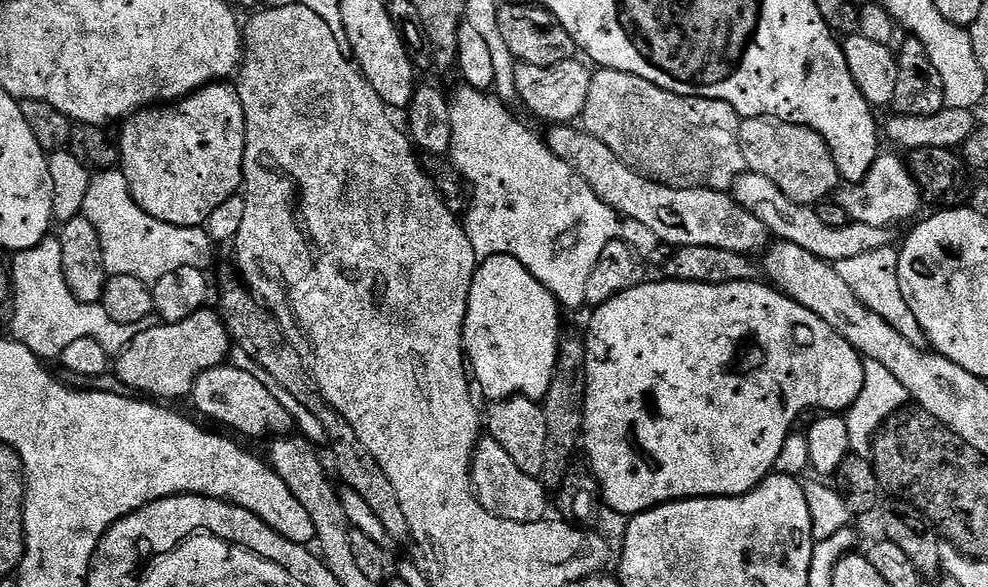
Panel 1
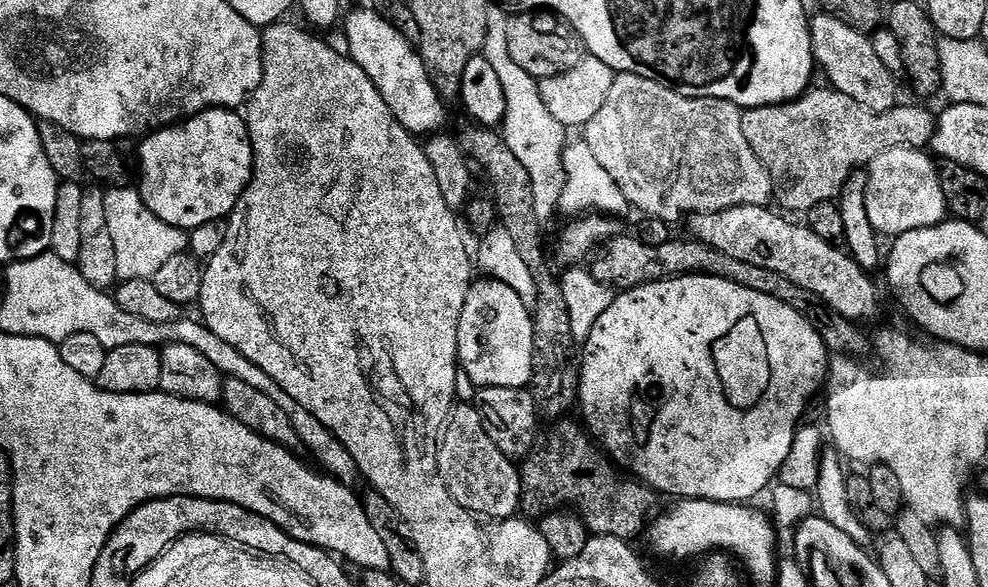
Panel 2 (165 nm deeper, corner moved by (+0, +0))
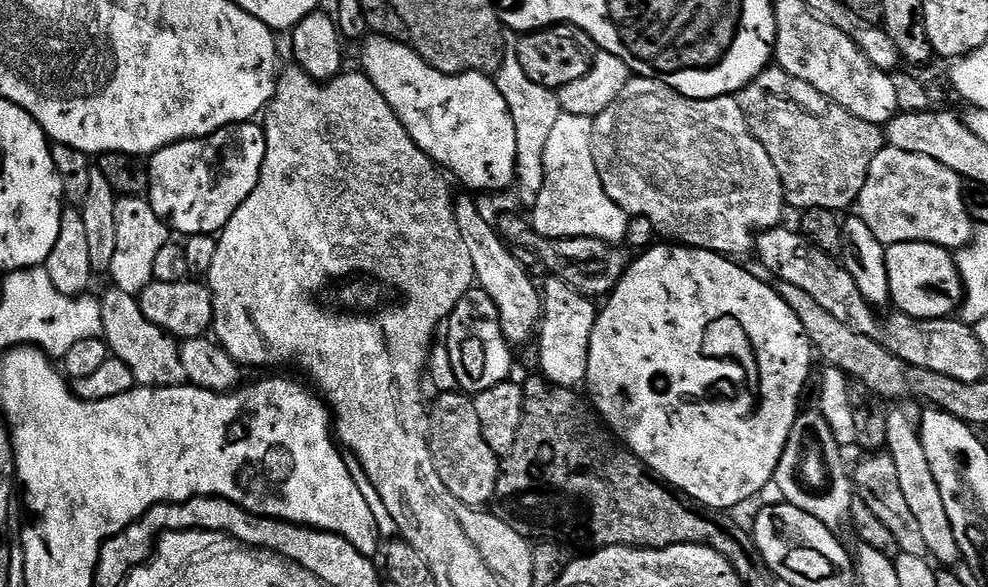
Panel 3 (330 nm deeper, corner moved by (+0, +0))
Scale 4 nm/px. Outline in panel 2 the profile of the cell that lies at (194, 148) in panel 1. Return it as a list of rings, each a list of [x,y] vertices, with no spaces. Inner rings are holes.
[[[208,108],[204,112],[199,112],[196,116],[190,116],[181,120],[179,124],[170,124],[166,128],[157,128],[147,133],[139,141],[139,144],[140,164],[138,160],[138,180],[140,176],[140,184],[138,183],[138,191],[140,197],[144,199],[150,211],[158,214],[158,218],[162,218],[162,222],[166,222],[175,228],[191,230],[198,226],[206,226],[206,222],[214,222],[215,220],[224,220],[231,217],[232,212],[236,209],[236,203],[240,201],[240,196],[248,189],[248,184],[252,181],[252,143],[248,133],[248,121],[239,111],[230,108]]]

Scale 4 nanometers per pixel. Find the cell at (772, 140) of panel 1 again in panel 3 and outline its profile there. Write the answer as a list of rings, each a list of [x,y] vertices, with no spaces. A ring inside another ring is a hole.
[[[779,66],[765,68],[761,76],[749,82],[739,92],[738,99],[742,106],[742,114],[754,134],[754,138],[758,138],[758,142],[762,142],[766,154],[770,154],[770,162],[774,162],[774,170],[778,170],[778,178],[784,187],[784,199],[789,209],[828,208],[831,212],[839,213],[841,211],[840,208],[851,209],[855,205],[856,199],[860,197],[862,186],[866,186],[866,174],[870,174],[870,162],[874,162],[876,155],[886,147],[886,132],[881,125],[871,124],[846,110],[842,110],[842,106],[833,104],[831,100],[826,99],[822,94],[818,94],[818,90],[814,90],[814,86],[810,86],[810,82],[802,82],[802,78],[794,78],[790,74],[786,74]]]

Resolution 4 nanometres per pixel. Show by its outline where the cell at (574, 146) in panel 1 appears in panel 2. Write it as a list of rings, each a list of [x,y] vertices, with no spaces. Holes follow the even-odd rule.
[[[738,206],[721,212],[707,212],[687,217],[686,225],[688,224],[689,230],[692,231],[691,239],[699,240],[701,244],[710,246],[714,250],[722,250],[722,254],[730,254],[730,258],[751,262],[753,266],[763,266],[765,270],[774,270],[774,274],[782,274],[782,278],[790,278],[794,286],[802,286],[802,290],[823,300],[827,308],[842,314],[842,318],[853,322],[874,319],[880,312],[880,296],[876,293],[875,282],[868,277],[871,275],[856,265],[843,247],[818,238],[818,234],[811,232],[803,223],[795,224],[792,221],[795,219],[779,211],[776,211],[777,213],[772,211],[771,207]]]

